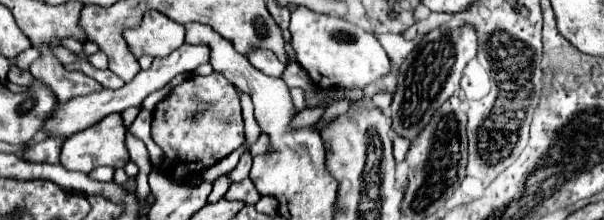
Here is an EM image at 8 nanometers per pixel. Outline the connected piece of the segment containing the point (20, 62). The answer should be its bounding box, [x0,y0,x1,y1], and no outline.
[16,47,40,71]

